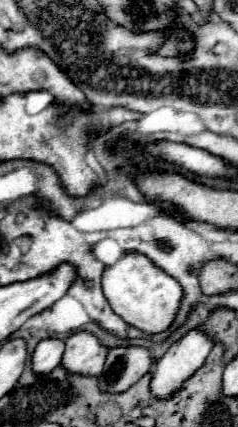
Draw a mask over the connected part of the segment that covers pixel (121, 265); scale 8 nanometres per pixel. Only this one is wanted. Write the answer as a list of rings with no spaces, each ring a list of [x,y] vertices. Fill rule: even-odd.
[[[125,252],[115,264],[105,266],[101,284],[113,312],[129,326],[135,326],[145,334],[159,334],[169,330],[183,300],[181,284],[141,252]]]

